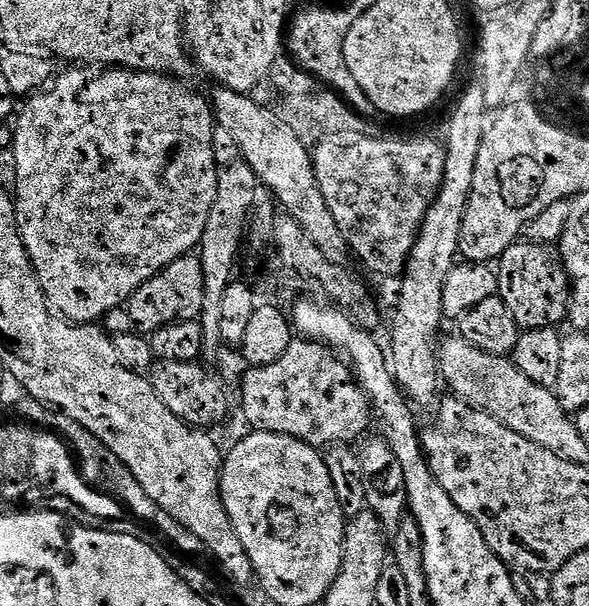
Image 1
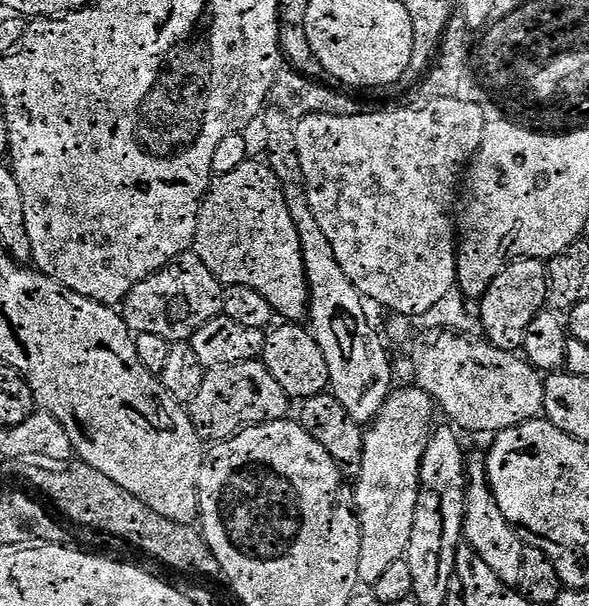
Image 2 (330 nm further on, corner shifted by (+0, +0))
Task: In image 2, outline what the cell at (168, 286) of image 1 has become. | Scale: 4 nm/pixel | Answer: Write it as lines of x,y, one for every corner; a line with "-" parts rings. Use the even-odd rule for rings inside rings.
195,251
183,252
176,256
165,268
150,274
122,301
124,321
133,333
157,336
167,342
188,342
206,322
221,315
224,288
211,270
198,258

